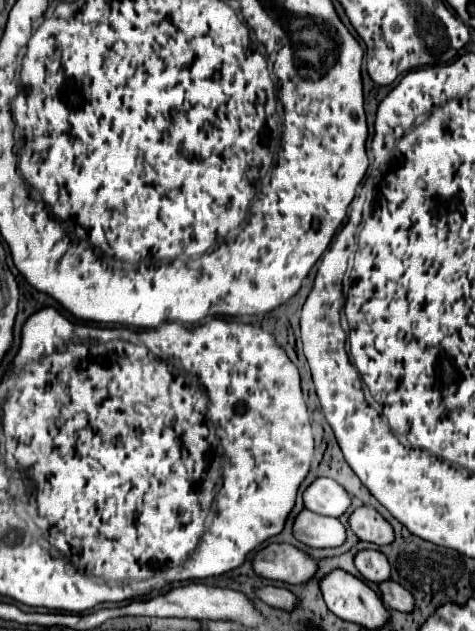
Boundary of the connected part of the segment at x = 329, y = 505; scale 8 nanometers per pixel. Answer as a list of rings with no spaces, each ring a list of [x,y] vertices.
[[[317,478],[303,492],[303,504],[311,512],[339,518],[351,504],[349,494],[329,478]]]

